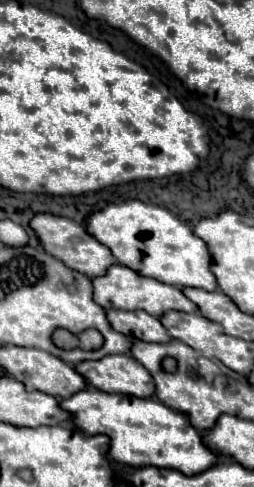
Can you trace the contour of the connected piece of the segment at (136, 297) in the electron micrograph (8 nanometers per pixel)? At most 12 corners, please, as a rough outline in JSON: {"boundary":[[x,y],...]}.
{"boundary":[[112,264],[92,278],[104,310],[196,312],[180,288]]}

